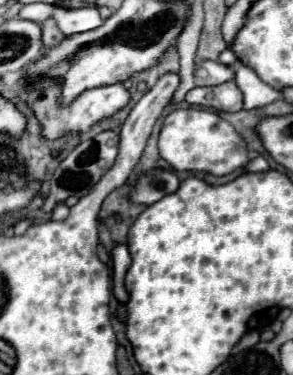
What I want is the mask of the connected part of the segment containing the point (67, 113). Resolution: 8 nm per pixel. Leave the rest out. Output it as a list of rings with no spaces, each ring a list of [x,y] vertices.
[[[40,79],[40,81],[32,83],[32,85],[20,87],[20,97],[26,101],[26,105],[34,111],[34,115],[42,123],[42,135],[48,137],[48,139],[56,139],[56,137],[60,137],[64,133],[86,131],[94,123],[98,123],[100,119],[110,117],[110,115],[114,115],[116,111],[120,111],[122,107],[128,105],[128,91],[122,87],[122,83],[84,91],[74,103],[70,103],[66,107],[58,105],[58,95],[60,95],[60,87],[54,81],[48,81],[48,79]]]

